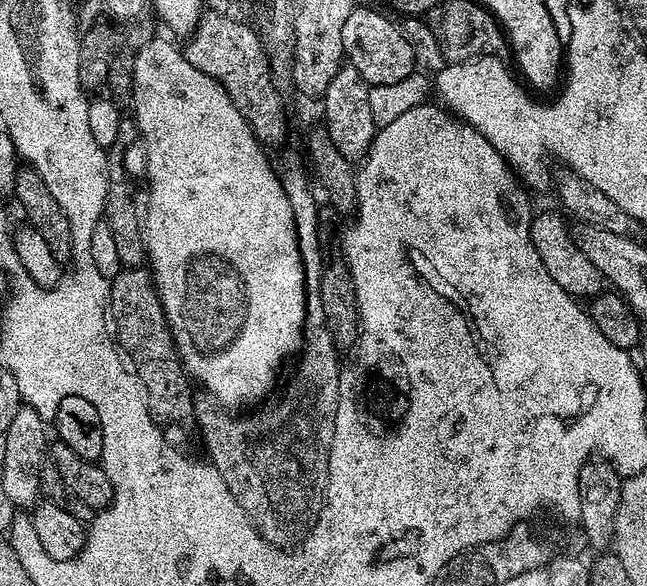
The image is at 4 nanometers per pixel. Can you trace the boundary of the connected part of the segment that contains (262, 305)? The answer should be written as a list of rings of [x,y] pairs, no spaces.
[[[158,43],[146,44],[135,53],[130,99],[131,106],[136,107],[134,123],[143,126],[144,133],[148,135],[148,168],[152,168],[152,212],[148,212],[148,230],[144,232],[146,260],[150,265],[152,281],[156,284],[160,309],[164,311],[164,320],[172,331],[172,340],[176,343],[176,352],[180,355],[185,373],[195,383],[197,380],[221,409],[244,410],[247,409],[244,408],[247,404],[261,403],[259,400],[271,390],[272,383],[276,380],[276,371],[283,366],[284,360],[291,361],[304,343],[306,289],[304,264],[300,260],[300,244],[296,241],[294,214],[277,169],[272,169],[266,154],[268,152],[252,132],[249,117],[242,111],[241,105],[218,81],[204,74],[202,70],[192,68],[179,47],[176,49],[172,44]]]

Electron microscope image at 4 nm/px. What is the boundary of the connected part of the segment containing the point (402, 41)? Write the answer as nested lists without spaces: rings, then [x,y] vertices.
[[[357,6],[350,18],[342,25],[342,46],[344,60],[362,74],[368,85],[386,86],[388,83],[402,82],[402,78],[417,71],[414,50],[411,42],[401,31],[401,25],[395,20],[387,20],[380,12],[372,8]]]

